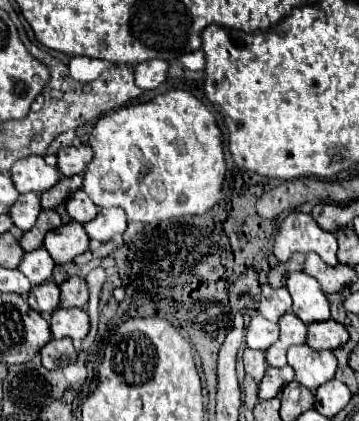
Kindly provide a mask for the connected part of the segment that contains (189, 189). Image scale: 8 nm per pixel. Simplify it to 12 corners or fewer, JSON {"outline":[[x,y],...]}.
{"outline":[[186,90],[104,114],[84,192],[144,224],[204,214],[222,134]]}

